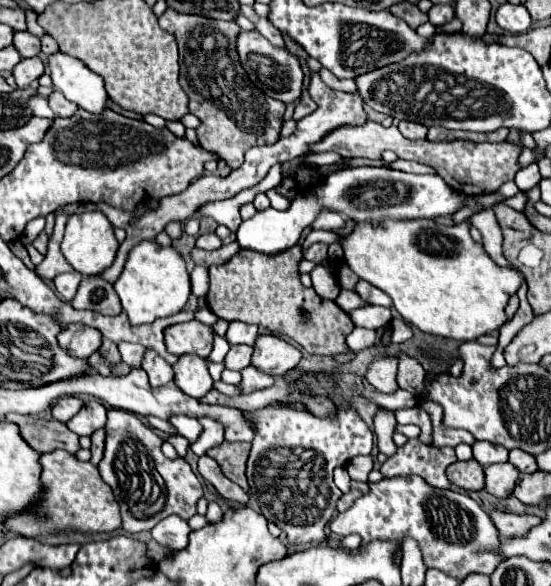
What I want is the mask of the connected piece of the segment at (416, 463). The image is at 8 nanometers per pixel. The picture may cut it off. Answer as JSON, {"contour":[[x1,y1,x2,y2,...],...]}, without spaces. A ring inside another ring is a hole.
{"contour":[[408,439,406,445,398,447,396,455,388,457,380,467,384,477,398,475,420,475,430,485,448,489,450,483,446,479,446,467,456,461,456,453,452,447,430,447,420,443,418,439]]}

